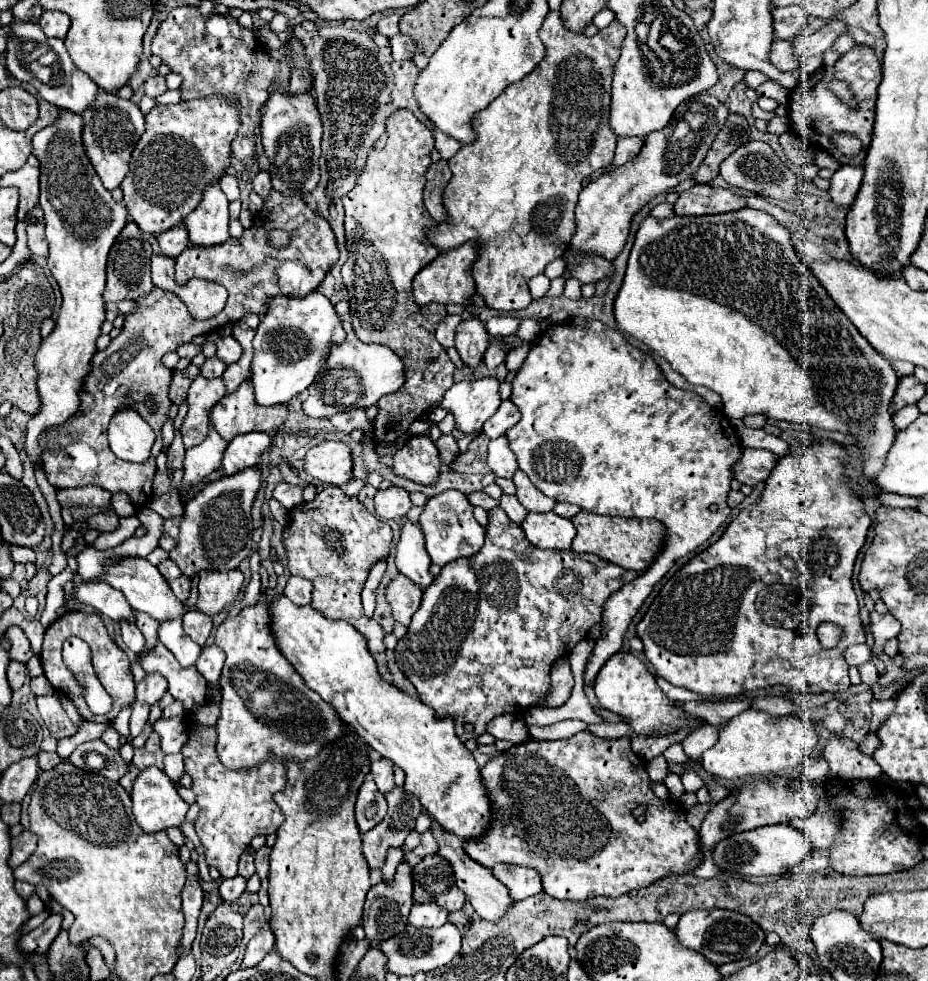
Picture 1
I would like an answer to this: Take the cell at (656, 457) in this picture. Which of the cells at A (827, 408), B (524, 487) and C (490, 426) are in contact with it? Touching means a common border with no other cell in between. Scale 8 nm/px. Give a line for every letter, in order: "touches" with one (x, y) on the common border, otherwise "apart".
A: touches (725, 413)
B: touches (536, 486)
C: touches (519, 414)

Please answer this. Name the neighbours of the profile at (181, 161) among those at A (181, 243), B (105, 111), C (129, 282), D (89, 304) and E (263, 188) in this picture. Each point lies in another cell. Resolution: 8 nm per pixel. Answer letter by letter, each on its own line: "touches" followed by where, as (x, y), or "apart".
A: touches (168, 229)
B: touches (133, 149)
C: touches (136, 224)
D: touches (125, 209)
E: apart

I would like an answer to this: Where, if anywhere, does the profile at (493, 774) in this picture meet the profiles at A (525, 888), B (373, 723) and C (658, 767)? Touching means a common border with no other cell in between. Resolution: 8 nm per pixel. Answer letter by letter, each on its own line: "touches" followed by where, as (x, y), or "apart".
A: touches (522, 866)
B: touches (491, 809)
C: touches (646, 772)

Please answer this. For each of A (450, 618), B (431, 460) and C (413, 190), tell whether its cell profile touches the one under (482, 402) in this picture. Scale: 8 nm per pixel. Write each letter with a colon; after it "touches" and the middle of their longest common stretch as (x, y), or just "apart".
A: apart
B: apart
C: touches (444, 394)

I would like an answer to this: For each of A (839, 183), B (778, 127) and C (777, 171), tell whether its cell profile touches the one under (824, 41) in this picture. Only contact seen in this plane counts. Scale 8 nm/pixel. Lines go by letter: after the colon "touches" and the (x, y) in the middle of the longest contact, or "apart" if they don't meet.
A: apart
B: apart
C: apart

